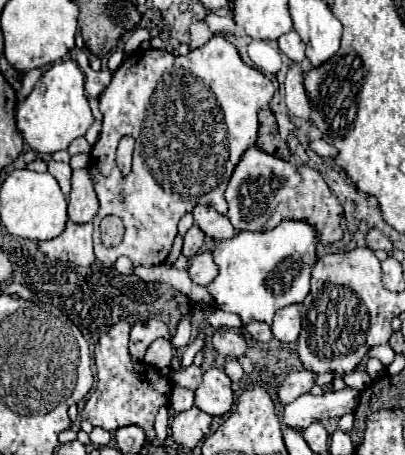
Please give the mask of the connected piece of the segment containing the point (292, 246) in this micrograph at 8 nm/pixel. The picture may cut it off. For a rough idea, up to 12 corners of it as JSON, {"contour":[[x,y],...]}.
{"contour":[[304,220],[214,248],[218,306],[272,324],[310,292],[316,230]]}

